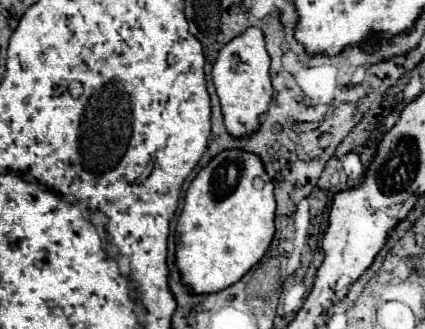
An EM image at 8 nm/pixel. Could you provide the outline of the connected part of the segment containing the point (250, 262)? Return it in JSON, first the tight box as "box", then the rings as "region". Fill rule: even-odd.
{"box":[175,151,276,293],"region":[[[223,151],[199,171],[185,195],[185,207],[177,221],[177,251],[175,265],[181,273],[181,283],[191,293],[217,293],[237,283],[269,249],[275,234],[276,200],[274,185],[269,181],[261,159],[245,151]]]}

